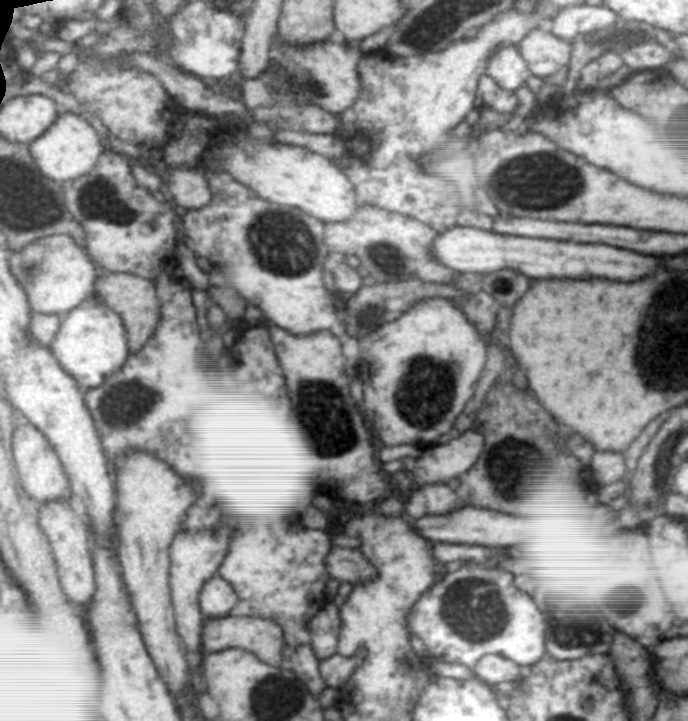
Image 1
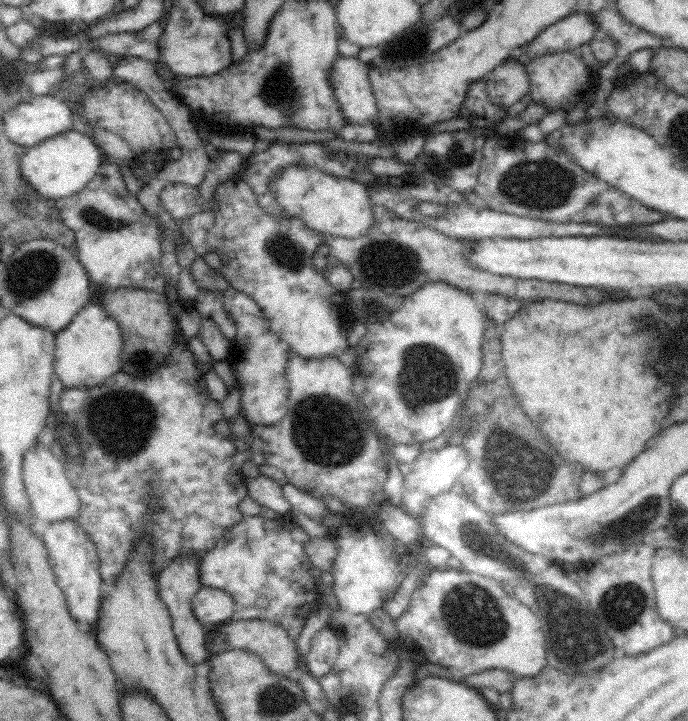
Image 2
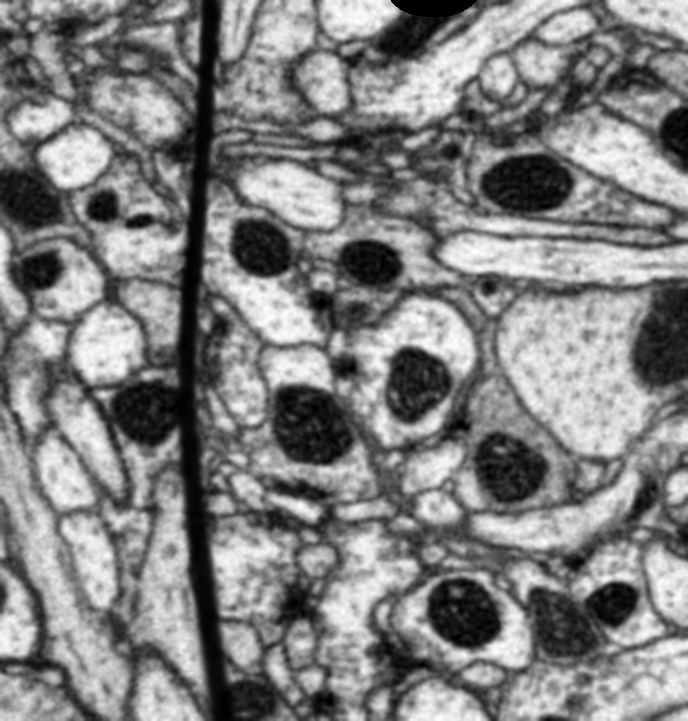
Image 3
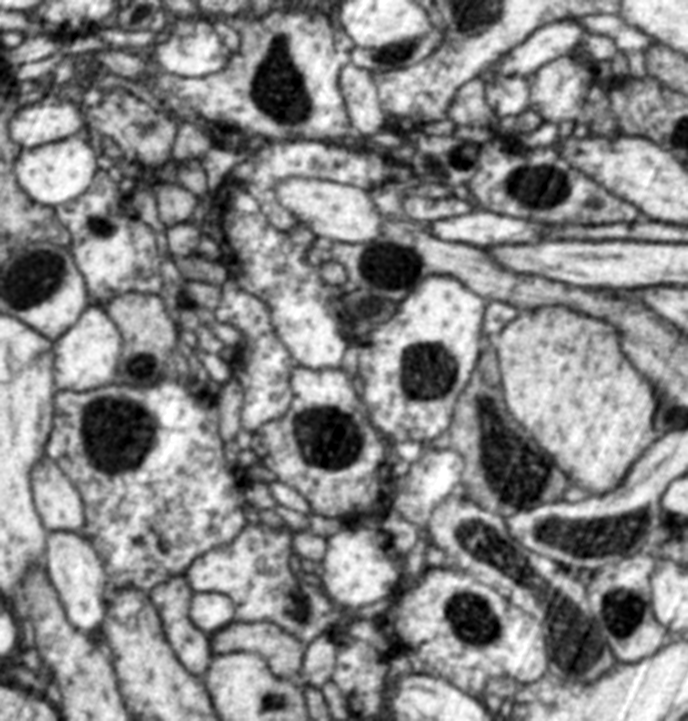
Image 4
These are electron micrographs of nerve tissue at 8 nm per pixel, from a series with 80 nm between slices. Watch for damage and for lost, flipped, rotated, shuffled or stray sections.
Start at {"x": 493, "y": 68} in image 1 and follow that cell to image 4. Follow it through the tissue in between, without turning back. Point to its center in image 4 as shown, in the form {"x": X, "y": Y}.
{"x": 508, "y": 95}

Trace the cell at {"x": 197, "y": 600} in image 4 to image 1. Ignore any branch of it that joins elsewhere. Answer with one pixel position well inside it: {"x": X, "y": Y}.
{"x": 218, "y": 598}

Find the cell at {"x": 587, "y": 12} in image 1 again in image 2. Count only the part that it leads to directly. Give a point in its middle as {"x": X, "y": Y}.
{"x": 576, "y": 30}

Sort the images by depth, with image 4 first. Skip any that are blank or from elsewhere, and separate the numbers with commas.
4, 2, 3, 1

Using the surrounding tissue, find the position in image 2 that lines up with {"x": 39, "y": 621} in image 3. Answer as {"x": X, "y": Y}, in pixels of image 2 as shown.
{"x": 24, "y": 622}

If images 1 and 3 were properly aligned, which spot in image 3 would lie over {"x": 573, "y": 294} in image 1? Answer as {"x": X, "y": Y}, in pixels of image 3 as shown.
{"x": 564, "y": 294}

